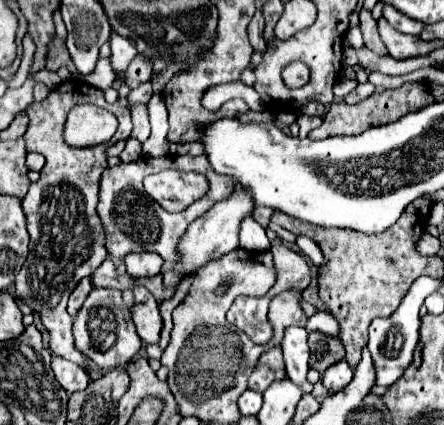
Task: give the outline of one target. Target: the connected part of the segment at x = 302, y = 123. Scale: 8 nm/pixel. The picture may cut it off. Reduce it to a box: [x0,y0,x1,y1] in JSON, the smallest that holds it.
[297,114,323,138]

